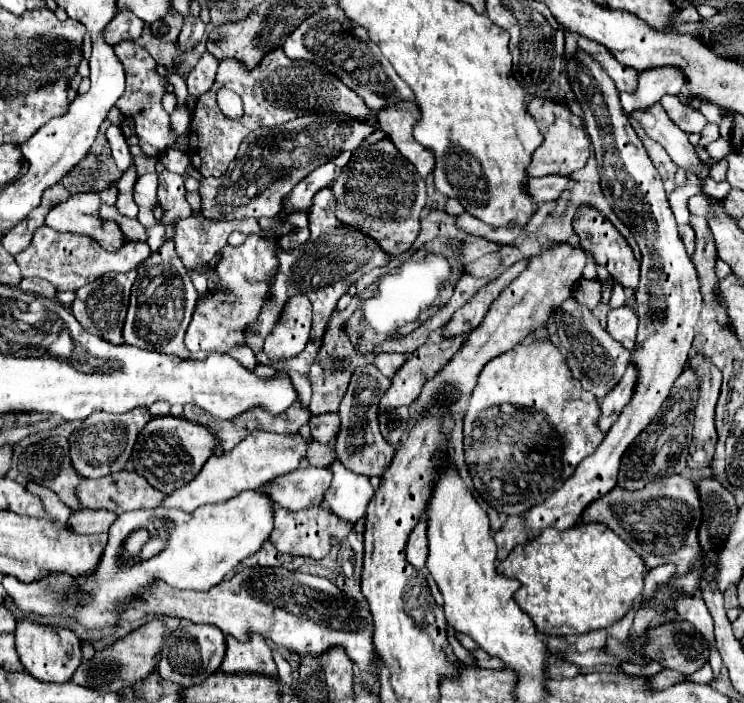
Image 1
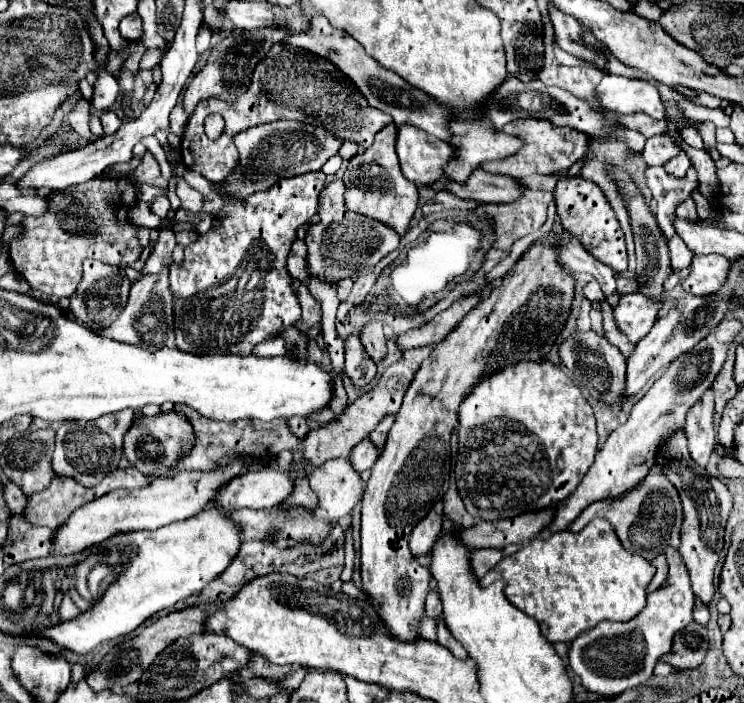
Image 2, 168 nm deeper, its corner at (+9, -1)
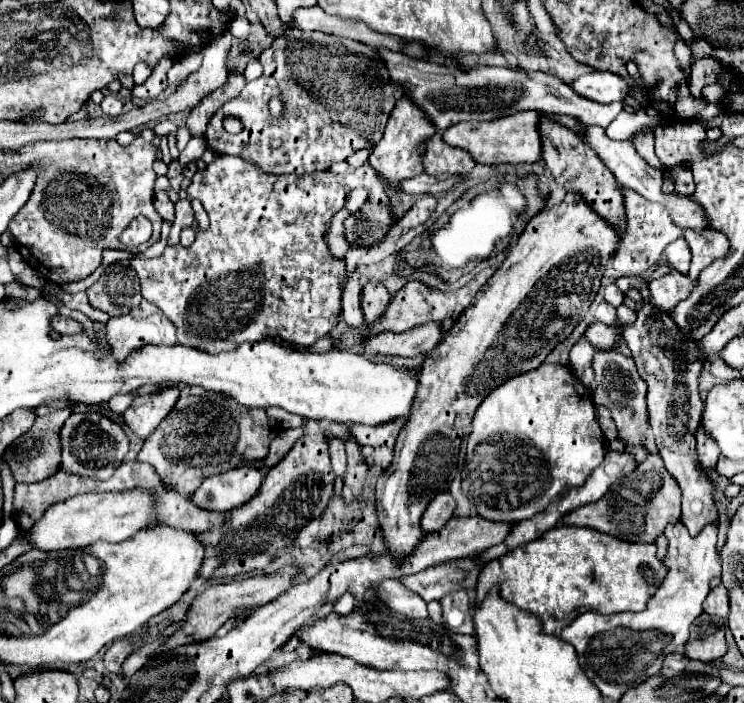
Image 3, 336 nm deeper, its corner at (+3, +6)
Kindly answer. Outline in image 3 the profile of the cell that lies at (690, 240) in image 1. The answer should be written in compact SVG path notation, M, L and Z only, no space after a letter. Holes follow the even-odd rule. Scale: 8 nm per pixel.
M683 237L675 239L669 247L665 247L663 251L663 257L665 257L665 263L679 271L679 273L687 273L689 271L689 263L691 263L691 253L689 253L689 245Z

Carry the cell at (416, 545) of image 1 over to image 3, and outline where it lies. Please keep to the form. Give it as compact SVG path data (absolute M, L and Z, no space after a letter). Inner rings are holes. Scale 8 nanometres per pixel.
M449 493L435 495L421 519L423 531L425 529L441 529L441 525L445 525L445 521L449 521L453 517L453 511L455 511L455 499Z

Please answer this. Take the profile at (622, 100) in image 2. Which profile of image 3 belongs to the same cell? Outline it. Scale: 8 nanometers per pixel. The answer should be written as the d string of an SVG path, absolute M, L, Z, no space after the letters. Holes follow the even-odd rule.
M591 71L591 73L575 79L571 83L571 89L585 99L591 99L597 103L613 103L613 101L625 99L629 85L625 83L625 79L617 77L615 73Z

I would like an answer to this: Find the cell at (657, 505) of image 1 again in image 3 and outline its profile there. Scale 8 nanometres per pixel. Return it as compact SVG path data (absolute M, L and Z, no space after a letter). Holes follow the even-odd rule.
M649 453L647 459L639 463L629 477L623 477L621 481L613 483L601 499L567 513L563 517L563 523L575 527L591 527L631 543L655 543L655 539L663 533L663 529L669 523L677 523L679 519L681 519L681 489L675 477L667 473L661 457Z

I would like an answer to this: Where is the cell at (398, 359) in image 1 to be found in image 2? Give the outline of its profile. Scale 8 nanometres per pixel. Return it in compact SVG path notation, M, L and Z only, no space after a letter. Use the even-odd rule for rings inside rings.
M371 322L371 324L365 326L363 336L361 336L361 344L365 346L367 354L371 356L371 360L375 364L385 360L385 356L387 356L387 340L385 340L381 322Z

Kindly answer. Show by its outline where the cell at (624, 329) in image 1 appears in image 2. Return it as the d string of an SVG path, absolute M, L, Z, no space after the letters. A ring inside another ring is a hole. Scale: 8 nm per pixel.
M627 294L619 298L619 304L613 308L613 318L617 328L629 338L631 344L637 344L651 324L655 324L659 314L659 304L651 304L643 294Z

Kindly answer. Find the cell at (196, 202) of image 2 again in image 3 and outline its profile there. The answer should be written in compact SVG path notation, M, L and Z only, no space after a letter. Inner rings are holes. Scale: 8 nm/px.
M219 155L213 163L209 163L203 171L197 171L191 179L191 185L187 187L189 197L195 197L203 203L205 211L209 211L211 227L207 231L197 231L197 239L189 245L169 245L161 257L157 259L131 259L131 267L135 269L139 281L141 281L141 295L149 301L155 303L177 327L177 339L179 343L187 347L195 347L205 353L221 353L221 351L233 351L245 341L263 341L269 337L281 337L283 341L291 341L297 345L311 347L317 339L323 335L329 335L329 331L337 325L339 315L341 315L341 297L343 297L343 279L347 275L347 267L343 259L337 259L331 255L329 245L325 241L329 221L331 217L345 205L345 189L337 181L337 177L329 171L321 173L311 173L311 175L273 175L265 173L261 167L257 167L253 161L243 159L243 157L231 157L231 155Z

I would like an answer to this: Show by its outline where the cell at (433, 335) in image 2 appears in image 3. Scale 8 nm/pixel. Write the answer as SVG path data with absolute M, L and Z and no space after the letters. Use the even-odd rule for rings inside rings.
M419 325L409 333L379 333L365 341L365 353L371 357L415 357L431 351L441 339L439 325Z

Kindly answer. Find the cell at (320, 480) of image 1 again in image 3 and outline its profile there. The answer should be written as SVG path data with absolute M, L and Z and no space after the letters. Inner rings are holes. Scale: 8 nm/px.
M235 467L219 475L207 477L199 489L189 497L189 501L205 511L227 513L243 501L249 501L253 493L261 487L263 473L255 467Z

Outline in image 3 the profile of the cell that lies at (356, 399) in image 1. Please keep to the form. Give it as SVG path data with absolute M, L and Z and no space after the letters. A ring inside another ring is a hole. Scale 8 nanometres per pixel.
M353 271L353 275L349 277L345 291L343 291L343 319L347 321L347 325L365 325L363 313L361 313L361 305L359 305L359 293L361 291L361 281L357 271Z

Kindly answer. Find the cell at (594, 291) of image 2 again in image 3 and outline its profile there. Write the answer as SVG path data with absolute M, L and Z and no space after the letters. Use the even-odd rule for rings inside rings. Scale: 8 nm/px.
M607 285L607 287L605 287L605 301L611 303L613 307L623 305L623 293L619 291L617 285Z

